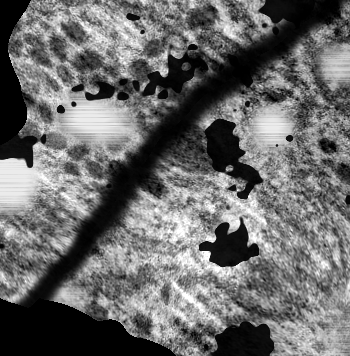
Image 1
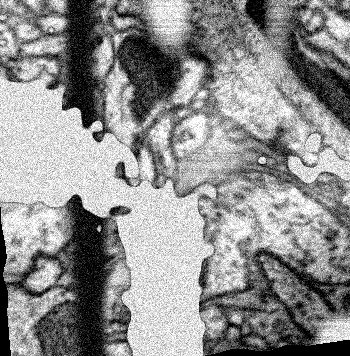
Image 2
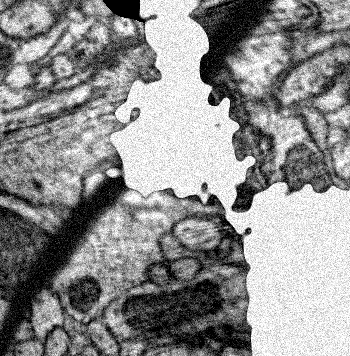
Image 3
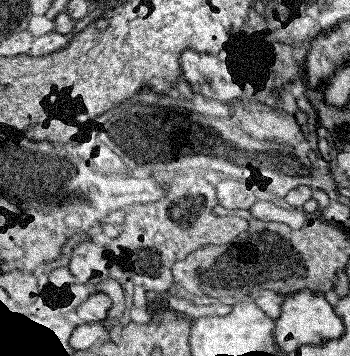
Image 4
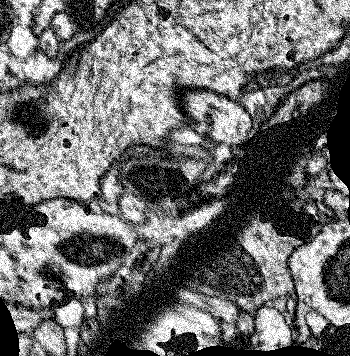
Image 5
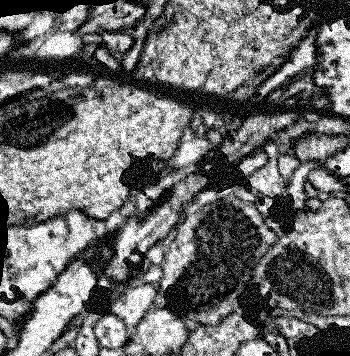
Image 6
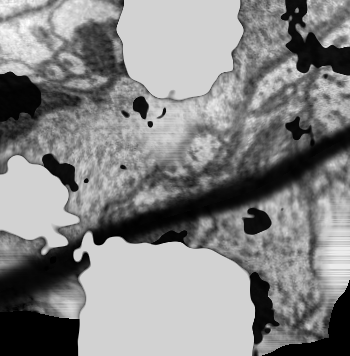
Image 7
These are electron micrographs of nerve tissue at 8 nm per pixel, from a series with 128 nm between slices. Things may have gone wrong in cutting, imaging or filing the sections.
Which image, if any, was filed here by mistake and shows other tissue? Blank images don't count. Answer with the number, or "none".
1

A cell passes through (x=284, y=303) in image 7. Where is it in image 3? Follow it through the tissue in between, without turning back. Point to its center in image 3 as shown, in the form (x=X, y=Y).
(x=220, y=302)

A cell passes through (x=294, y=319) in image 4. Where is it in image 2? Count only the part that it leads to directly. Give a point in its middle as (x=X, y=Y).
(x=46, y=272)

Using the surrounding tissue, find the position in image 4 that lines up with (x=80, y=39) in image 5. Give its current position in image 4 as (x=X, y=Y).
(x=100, y=22)

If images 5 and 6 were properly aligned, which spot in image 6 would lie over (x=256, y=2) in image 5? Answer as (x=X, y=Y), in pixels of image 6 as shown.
(x=226, y=23)

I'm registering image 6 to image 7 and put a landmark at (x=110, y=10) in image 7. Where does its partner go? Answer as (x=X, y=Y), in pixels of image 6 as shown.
(x=92, y=39)

